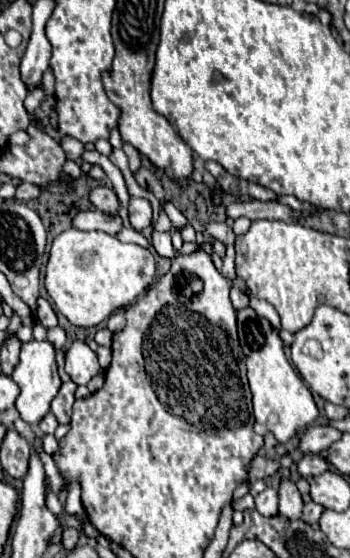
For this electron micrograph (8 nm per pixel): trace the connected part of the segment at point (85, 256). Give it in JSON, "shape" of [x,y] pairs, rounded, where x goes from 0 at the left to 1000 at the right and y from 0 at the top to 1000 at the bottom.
{"shape":[[[200,407],[194,414],[171,418],[143,443],[143,464],[131,471],[126,514],[149,532],[166,557],[217,586],[274,586],[297,572],[309,572],[343,550],[377,547],[434,507],[440,500],[440,461],[423,446],[389,435],[349,435],[331,425],[291,418],[291,414],[229,414]]]}

